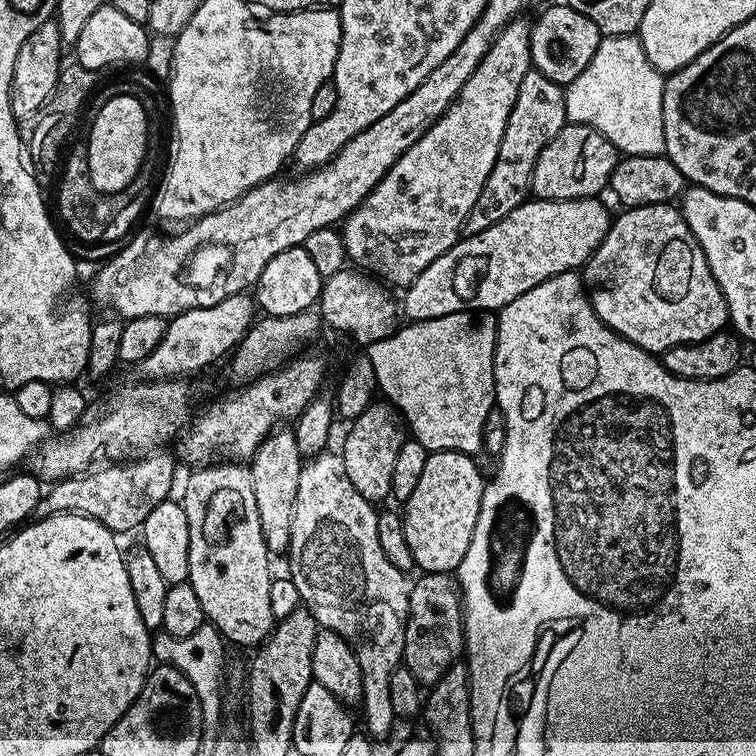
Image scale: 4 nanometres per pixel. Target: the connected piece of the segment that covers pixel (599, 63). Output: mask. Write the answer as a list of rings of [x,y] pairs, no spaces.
[[[639,35],[603,37],[586,70],[567,85],[564,105],[568,120],[598,130],[624,156],[663,156],[664,81],[665,77],[646,58]]]

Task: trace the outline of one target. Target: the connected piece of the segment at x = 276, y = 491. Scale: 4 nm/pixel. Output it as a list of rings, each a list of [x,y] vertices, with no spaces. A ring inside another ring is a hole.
[[[273,431],[260,445],[250,461],[250,475],[254,486],[254,502],[258,506],[258,522],[269,553],[287,553],[290,526],[294,526],[294,502],[298,498],[298,478],[302,457],[295,431]]]

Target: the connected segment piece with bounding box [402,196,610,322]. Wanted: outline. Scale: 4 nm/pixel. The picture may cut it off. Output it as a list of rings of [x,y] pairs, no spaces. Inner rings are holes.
[[[590,196],[581,200],[525,200],[522,206],[510,210],[502,222],[494,222],[494,226],[486,226],[486,230],[473,236],[465,235],[453,248],[446,250],[446,254],[434,258],[434,262],[430,262],[430,266],[426,266],[426,270],[422,270],[403,293],[403,315],[415,322],[442,318],[455,312],[499,310],[514,302],[514,298],[526,294],[526,290],[534,290],[534,286],[558,274],[583,269],[608,233],[610,215],[602,201]]]

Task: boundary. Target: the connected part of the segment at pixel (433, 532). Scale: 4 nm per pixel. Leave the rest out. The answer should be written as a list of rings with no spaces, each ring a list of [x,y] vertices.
[[[466,452],[429,454],[426,467],[418,477],[418,487],[403,505],[406,543],[421,573],[455,573],[462,558],[466,558],[466,550],[470,550],[470,538],[474,538],[474,526],[478,526],[478,510],[486,483],[486,476],[472,460],[475,459]]]

